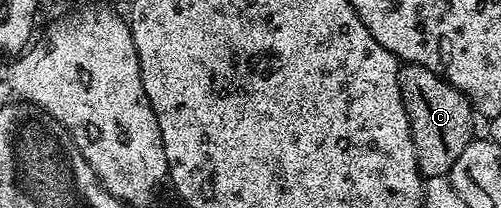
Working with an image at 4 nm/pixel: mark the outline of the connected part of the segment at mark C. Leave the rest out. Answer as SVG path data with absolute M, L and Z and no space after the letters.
M404 63L401 66L400 92L410 121L410 133L420 174L428 179L439 175L447 176L462 151L466 149L466 145L470 145L474 138L472 103L464 92L450 85L447 79L441 79L430 69L413 63Z

